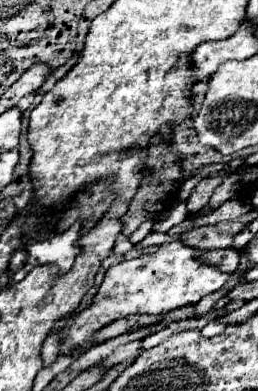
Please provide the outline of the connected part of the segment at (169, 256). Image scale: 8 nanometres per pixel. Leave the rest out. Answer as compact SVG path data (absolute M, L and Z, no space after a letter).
M179 241L163 244L155 253L142 253L134 259L124 259L122 263L108 269L94 303L78 317L74 317L74 321L64 329L60 355L70 355L74 347L84 351L90 349L96 345L94 335L116 319L142 313L160 315L182 305L194 305L202 297L222 289L230 277L232 275L222 273L216 266L199 261L194 249Z

